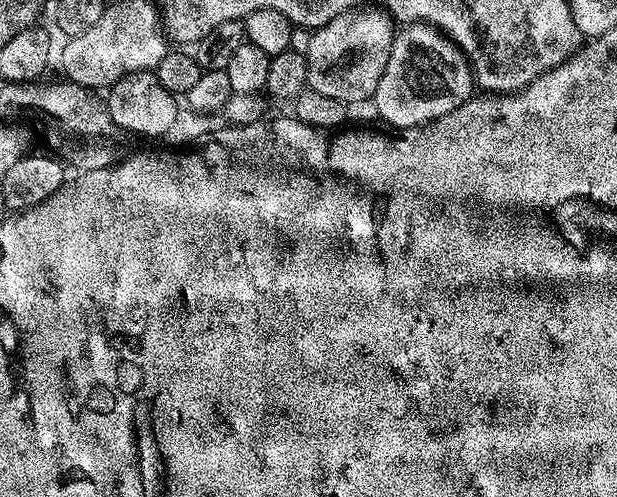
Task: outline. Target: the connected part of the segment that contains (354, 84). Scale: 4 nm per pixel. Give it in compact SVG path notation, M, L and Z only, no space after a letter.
M365 6L351 12L344 12L321 28L312 32L308 58L308 87L326 98L338 98L338 102L355 106L363 100L371 101L378 90L378 81L390 62L390 50L394 39L394 22L387 12L377 7Z

